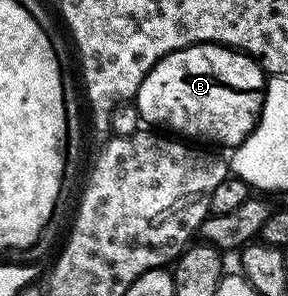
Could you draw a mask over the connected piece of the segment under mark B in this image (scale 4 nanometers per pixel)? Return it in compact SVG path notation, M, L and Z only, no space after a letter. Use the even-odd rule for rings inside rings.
M188 45L166 55L148 72L134 104L149 126L169 125L181 138L235 147L248 140L260 120L265 88L264 70L240 50L226 45Z

